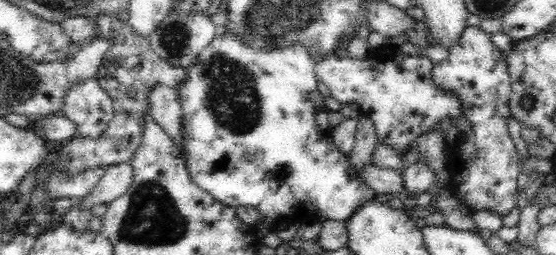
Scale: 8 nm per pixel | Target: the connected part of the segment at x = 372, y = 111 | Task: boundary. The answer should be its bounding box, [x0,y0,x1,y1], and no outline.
[314,36,465,159]

